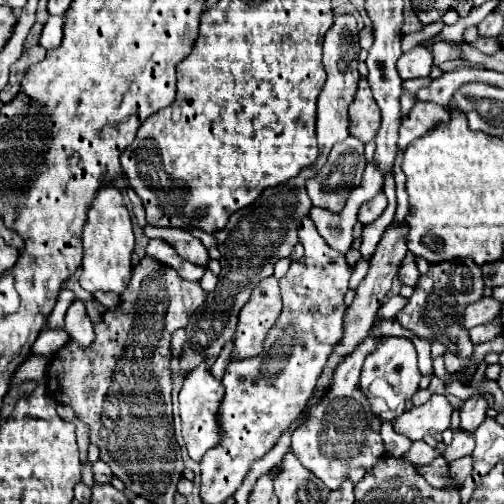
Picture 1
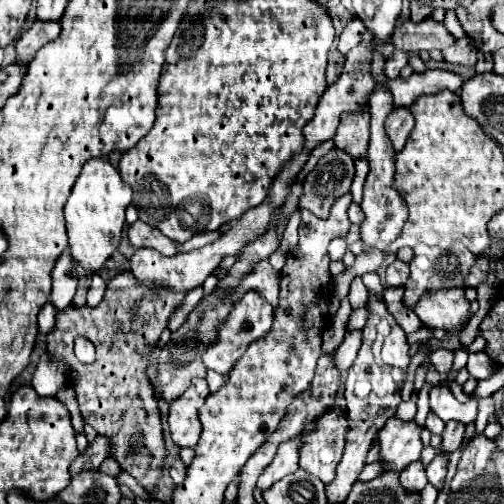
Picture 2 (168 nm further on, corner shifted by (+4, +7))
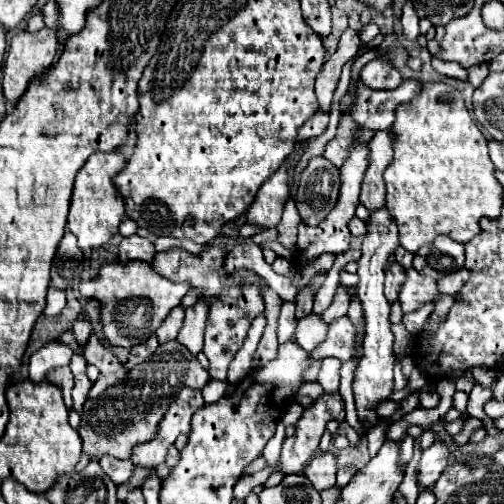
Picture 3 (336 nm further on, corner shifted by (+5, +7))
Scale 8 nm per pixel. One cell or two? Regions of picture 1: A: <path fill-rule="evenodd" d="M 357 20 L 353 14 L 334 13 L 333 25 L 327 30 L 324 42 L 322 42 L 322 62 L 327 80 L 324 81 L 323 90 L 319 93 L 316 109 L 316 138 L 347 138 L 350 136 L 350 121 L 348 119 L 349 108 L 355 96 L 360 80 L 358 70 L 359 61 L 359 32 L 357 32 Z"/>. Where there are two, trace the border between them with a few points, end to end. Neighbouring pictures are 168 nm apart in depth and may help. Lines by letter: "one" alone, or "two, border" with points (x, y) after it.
A: one

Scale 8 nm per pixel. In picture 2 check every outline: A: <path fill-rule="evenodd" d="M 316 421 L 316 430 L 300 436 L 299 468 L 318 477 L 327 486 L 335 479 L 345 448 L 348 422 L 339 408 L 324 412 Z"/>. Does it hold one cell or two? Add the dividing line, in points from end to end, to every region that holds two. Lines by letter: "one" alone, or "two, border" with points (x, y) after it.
A: one

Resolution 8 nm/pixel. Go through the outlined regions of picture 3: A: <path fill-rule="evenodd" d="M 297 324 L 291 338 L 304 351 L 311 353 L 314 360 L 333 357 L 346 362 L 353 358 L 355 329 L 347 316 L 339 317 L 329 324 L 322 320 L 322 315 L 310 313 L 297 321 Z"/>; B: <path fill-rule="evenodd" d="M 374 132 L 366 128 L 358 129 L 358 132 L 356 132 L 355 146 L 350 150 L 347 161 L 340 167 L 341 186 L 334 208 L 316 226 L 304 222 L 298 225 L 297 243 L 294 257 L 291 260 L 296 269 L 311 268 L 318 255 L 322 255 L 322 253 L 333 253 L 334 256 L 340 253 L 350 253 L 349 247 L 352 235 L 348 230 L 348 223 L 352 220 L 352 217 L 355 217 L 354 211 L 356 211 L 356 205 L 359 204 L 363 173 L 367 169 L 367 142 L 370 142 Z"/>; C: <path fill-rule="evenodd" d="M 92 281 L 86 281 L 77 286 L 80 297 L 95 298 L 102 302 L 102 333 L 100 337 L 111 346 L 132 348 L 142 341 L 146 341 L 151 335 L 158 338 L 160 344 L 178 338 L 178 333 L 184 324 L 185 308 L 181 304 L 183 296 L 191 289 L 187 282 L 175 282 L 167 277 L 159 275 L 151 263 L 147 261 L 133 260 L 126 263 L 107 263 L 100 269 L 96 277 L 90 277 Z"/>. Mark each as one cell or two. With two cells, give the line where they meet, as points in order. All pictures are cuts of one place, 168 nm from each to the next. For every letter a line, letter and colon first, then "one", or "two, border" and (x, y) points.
A: two, border (329, 324), (324, 339), (311, 352)
B: one
C: two, border (180, 304), (178, 303), (165, 315), (155, 329), (155, 333)

